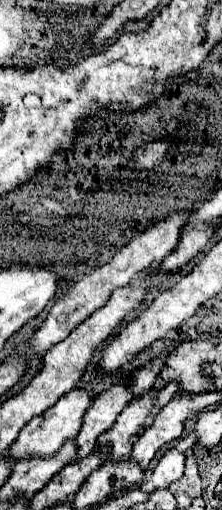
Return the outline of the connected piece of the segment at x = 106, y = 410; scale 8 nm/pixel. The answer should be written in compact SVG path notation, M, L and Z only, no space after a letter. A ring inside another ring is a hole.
M120 377L120 379L116 379L110 389L102 391L102 393L92 401L88 413L84 415L84 425L82 425L82 429L80 429L78 437L76 437L76 439L78 439L78 457L76 457L76 461L80 461L82 457L90 455L90 453L96 449L96 435L108 431L108 427L112 427L114 419L120 415L120 411L122 411L130 401L132 401L130 377Z

